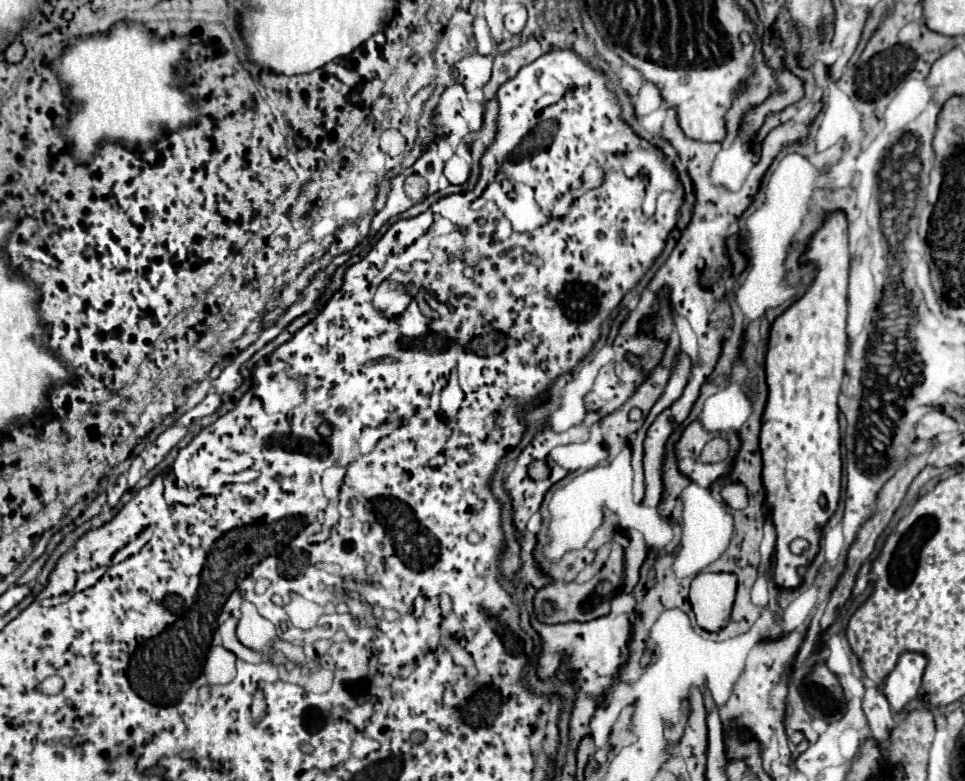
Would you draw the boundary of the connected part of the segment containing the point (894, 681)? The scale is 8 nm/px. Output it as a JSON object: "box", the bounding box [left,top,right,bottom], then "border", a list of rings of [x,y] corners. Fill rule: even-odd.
{"box":[883,652,925,712],"border":[[[913,652],[901,654],[897,666],[883,684],[883,696],[887,698],[891,712],[901,712],[905,704],[917,696],[923,670],[925,670],[925,658],[921,654]]]}

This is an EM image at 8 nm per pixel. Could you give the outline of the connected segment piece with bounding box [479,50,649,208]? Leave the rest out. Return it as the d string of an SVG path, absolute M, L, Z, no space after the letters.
M551 50L551 52L547 52L545 56L537 58L535 62L523 66L523 68L519 70L519 74L517 74L515 78L507 80L507 82L499 88L499 92L497 92L497 100L499 100L499 122L497 122L497 126L499 126L499 132L497 132L497 136L495 136L493 146L487 148L487 152L485 152L483 158L481 158L481 178L479 178L479 180L497 180L497 178L501 178L501 176L505 176L505 178L511 176L515 182L521 182L521 184L527 184L527 186L535 188L535 202L537 202L541 208L553 208L553 204L557 202L559 196L567 194L567 190L575 190L575 188L581 184L583 170L585 170L589 164L599 164L599 166L603 166L603 164L605 164L605 156L607 156L609 152L611 152L611 154L627 154L627 152L631 152L631 150L635 150L635 148L647 148L649 142L647 142L645 138L641 138L641 136L619 116L621 108L619 108L617 94L615 94L607 84L609 84L609 76L607 76L601 68L595 68L593 64L585 62L575 50Z

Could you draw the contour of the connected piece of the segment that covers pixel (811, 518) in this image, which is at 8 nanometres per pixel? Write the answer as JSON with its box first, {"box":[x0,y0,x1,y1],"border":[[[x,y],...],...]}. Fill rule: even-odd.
{"box":[761,214,849,590],"border":[[[833,214],[825,220],[823,228],[813,234],[809,250],[803,260],[815,262],[817,276],[805,296],[791,304],[771,326],[769,352],[767,352],[767,386],[769,398],[761,426],[761,456],[763,456],[763,488],[765,510],[771,514],[771,522],[777,532],[773,580],[783,590],[797,590],[803,582],[801,570],[809,566],[817,552],[823,526],[835,514],[841,496],[841,436],[839,436],[839,408],[837,398],[841,392],[841,380],[845,374],[847,356],[847,278],[849,278],[849,252],[847,252],[847,220],[843,214]],[[795,538],[805,538],[809,548],[803,554],[793,554],[789,544]]]}

